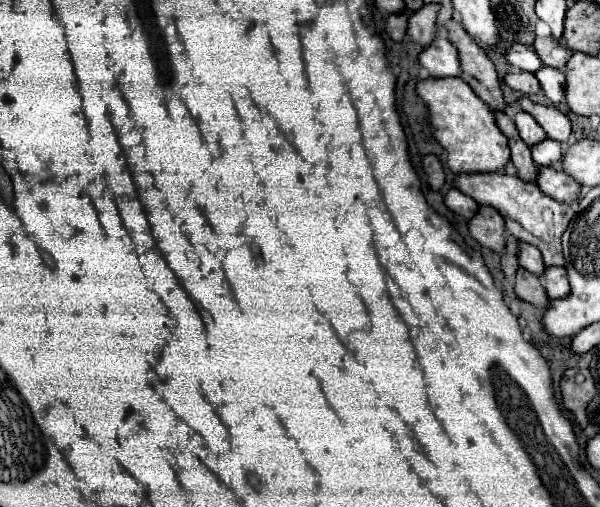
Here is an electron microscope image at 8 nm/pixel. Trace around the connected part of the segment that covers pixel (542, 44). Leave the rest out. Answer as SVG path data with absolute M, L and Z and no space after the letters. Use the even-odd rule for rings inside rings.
M536 38L534 50L538 52L538 56L542 56L542 62L546 66L552 66L552 68L558 68L558 70L564 70L566 68L566 62L574 54L574 50L564 48L554 38Z

